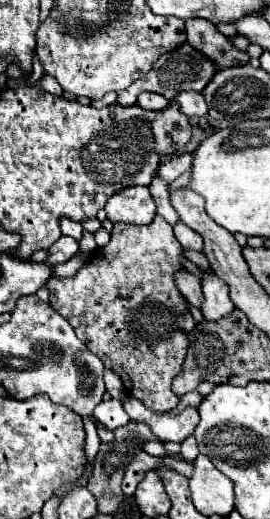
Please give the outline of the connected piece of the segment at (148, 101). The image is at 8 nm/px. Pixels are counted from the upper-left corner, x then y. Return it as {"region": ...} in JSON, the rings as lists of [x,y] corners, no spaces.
{"region":[[[142,92],[142,96],[138,98],[138,106],[146,108],[146,110],[164,110],[170,104],[170,100],[166,100],[160,94],[150,94],[150,92]]]}

